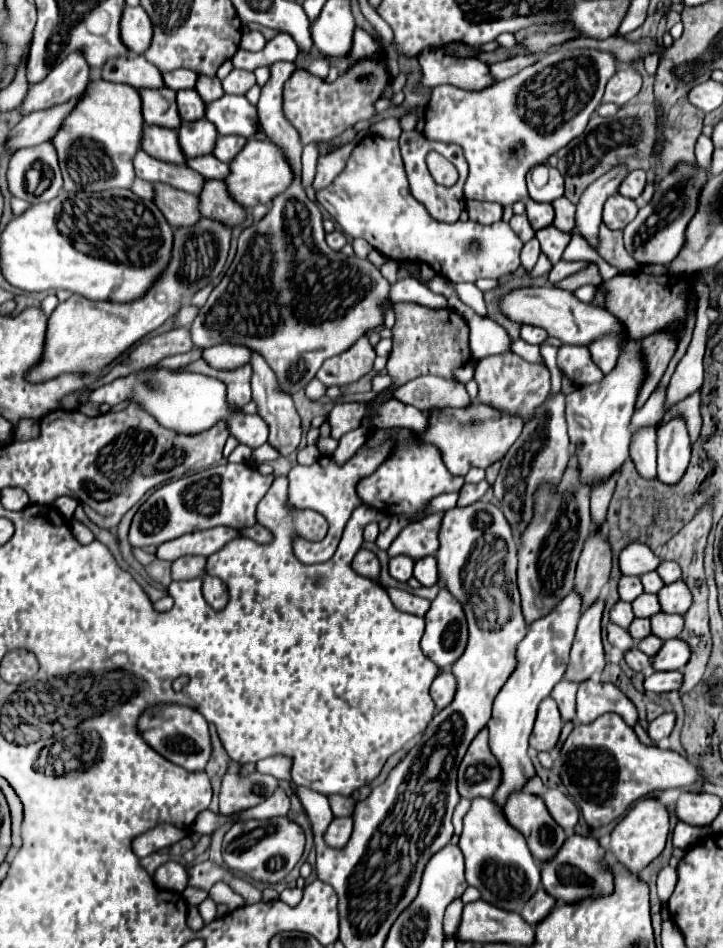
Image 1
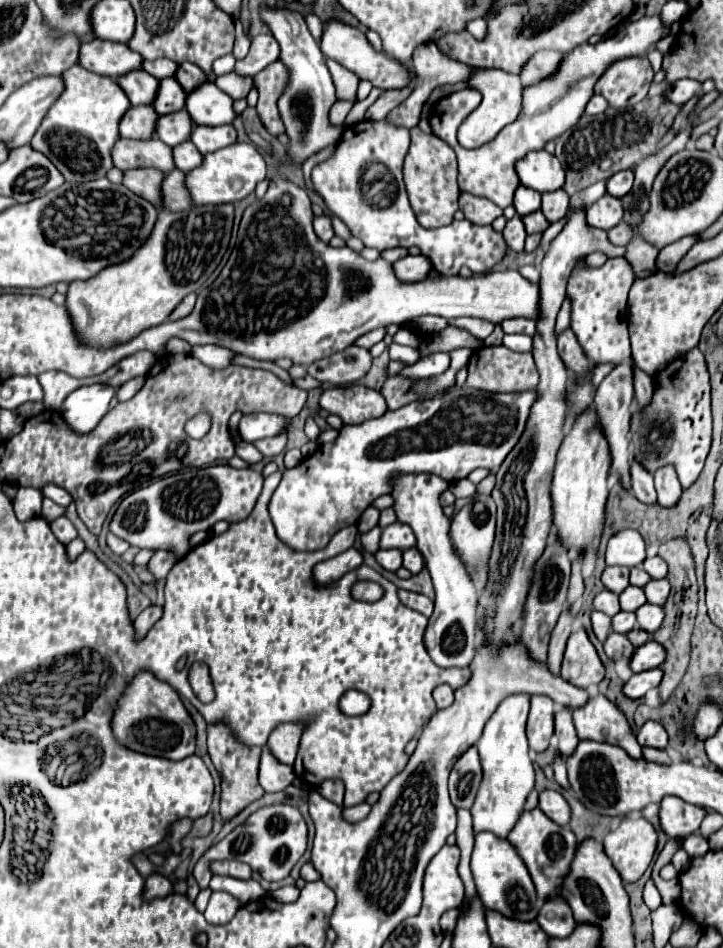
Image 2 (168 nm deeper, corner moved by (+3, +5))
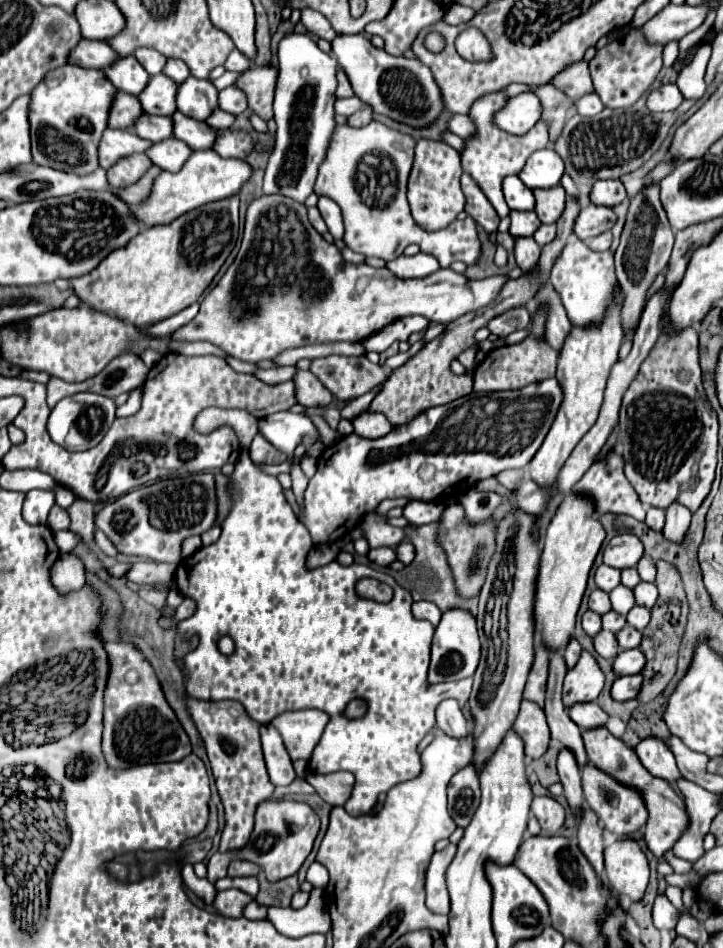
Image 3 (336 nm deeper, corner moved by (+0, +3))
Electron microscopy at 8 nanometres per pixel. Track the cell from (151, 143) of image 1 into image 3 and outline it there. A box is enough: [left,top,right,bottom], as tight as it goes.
[109,92,143,130]

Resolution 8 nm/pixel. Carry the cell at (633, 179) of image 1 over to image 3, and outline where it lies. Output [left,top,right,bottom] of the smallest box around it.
[589,180,625,206]

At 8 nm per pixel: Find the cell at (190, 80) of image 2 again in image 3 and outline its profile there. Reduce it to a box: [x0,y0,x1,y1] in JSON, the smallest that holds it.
[163,60,191,84]

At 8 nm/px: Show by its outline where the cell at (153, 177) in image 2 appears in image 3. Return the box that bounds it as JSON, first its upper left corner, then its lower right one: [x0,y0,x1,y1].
[107,154,153,188]

